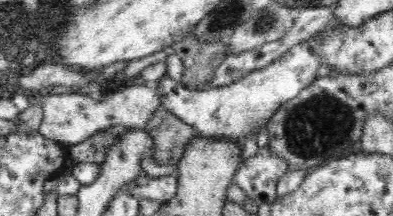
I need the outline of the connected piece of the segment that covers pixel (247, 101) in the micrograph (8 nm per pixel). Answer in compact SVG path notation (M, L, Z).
M304 40L266 68L254 70L244 78L238 78L230 86L192 90L169 76L164 76L156 84L156 91L160 95L161 104L193 127L200 137L224 137L244 142L252 133L257 136L282 104L296 98L302 89L316 80L316 71L320 65L319 56L314 54L311 46Z

